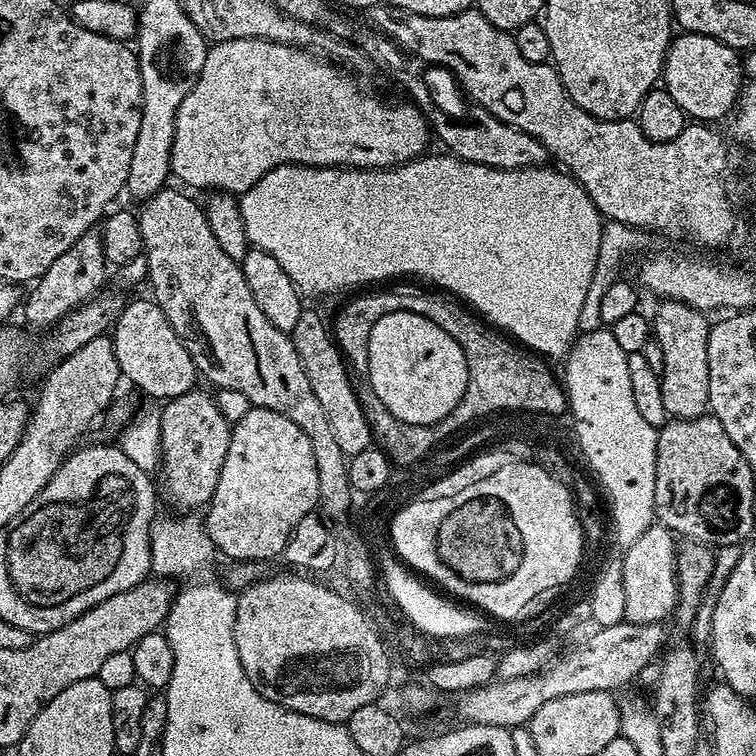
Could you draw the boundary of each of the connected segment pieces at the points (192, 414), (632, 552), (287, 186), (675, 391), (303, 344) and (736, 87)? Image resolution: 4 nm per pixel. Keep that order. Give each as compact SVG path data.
M203 387L191 388L186 394L167 401L159 409L160 414L160 467L158 476L164 479L162 496L181 513L203 509L212 501L218 478L222 474L222 462L226 462L226 450L230 450L232 425L216 404L215 395L203 392Z
M653 524L628 548L623 549L622 587L626 608L624 619L630 624L659 624L673 615L676 605L676 549L673 533L661 524Z
M451 154L432 155L417 156L415 160L397 164L395 168L315 168L301 164L283 164L272 168L261 180L254 182L250 190L246 190L239 197L240 213L242 222L246 226L248 243L251 247L261 248L274 254L274 259L281 264L282 270L286 270L286 274L290 274L290 278L301 293L344 292L349 290L348 288L358 287L359 284L375 285L372 284L375 280L391 281L391 276L421 276L424 280L433 280L437 284L435 286L437 289L471 306L485 321L491 322L497 329L503 330L509 337L515 338L533 353L544 358L549 358L548 356L567 357L568 351L576 343L578 329L580 332L593 332L602 326L598 314L602 294L606 294L606 289L621 275L620 259L630 255L631 252L638 251L643 246L645 233L629 228L626 224L611 222L603 224L600 211L596 209L584 187L577 180L572 179L567 172L557 170L555 167L502 170L459 160Z
M665 299L654 316L654 337L662 346L663 367L659 374L663 405L673 420L693 420L709 411L710 366L706 362L706 342L710 320L686 302Z
M304 310L298 318L298 326L294 326L290 335L292 344L298 350L302 370L306 370L306 378L310 378L310 390L314 390L318 402L322 402L322 410L326 410L326 418L330 422L334 438L338 446L342 446L345 457L358 454L358 450L366 450L373 443L372 431L356 397L349 365L336 344L329 326L323 325L313 310Z
M680 32L664 59L662 86L682 106L685 117L696 122L716 122L736 107L742 91L742 56L739 51L702 34Z

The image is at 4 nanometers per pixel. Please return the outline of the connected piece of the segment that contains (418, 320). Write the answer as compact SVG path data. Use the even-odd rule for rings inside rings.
M386 314L375 322L369 338L366 382L382 398L382 406L407 424L436 424L465 399L468 381L462 346L422 314Z

